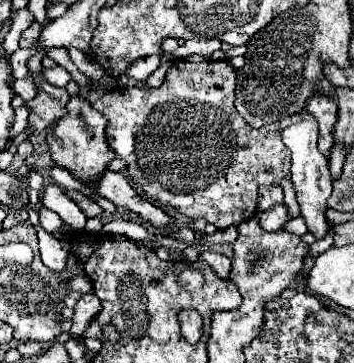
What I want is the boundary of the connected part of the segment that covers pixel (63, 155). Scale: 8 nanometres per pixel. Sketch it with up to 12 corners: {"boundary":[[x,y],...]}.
{"boundary":[[71,96],[47,132],[53,162],[83,186],[115,158],[107,118]]}

